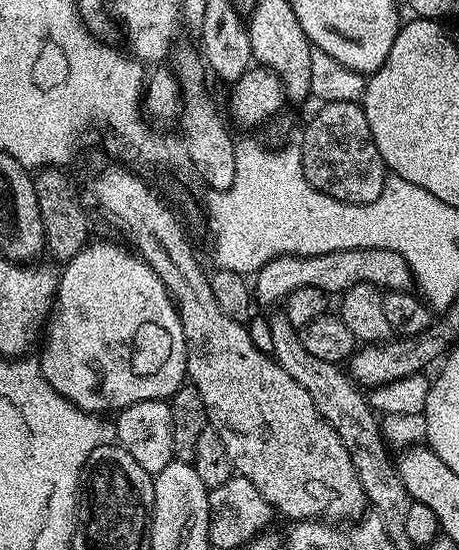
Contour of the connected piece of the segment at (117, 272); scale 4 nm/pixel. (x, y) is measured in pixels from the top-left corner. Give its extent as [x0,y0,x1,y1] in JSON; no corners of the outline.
[39,241,189,415]

